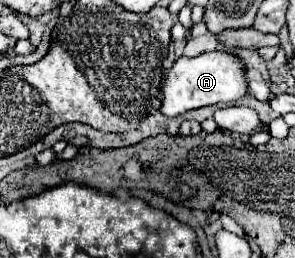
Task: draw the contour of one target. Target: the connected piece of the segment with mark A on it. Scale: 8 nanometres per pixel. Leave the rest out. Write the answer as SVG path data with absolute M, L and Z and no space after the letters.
M204 52L196 58L180 56L164 74L164 84L160 92L160 112L166 118L180 116L194 108L204 108L212 104L228 104L236 102L248 92L248 82L244 78L244 66L240 58L228 52Z

